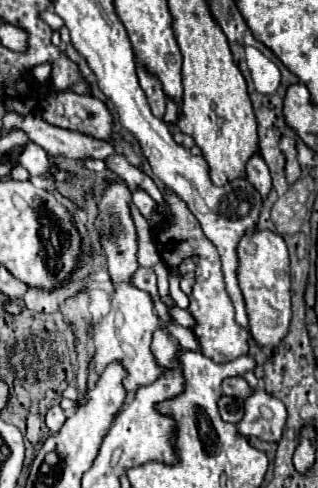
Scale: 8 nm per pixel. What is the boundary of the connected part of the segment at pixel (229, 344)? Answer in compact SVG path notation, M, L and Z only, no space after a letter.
M162 190L164 204L156 204L156 212L162 216L162 224L154 226L154 240L158 246L158 254L162 256L162 262L178 274L178 266L182 260L192 260L196 264L194 270L194 286L190 298L188 312L194 316L194 336L198 336L200 352L208 356L216 364L226 364L238 356L248 354L248 330L240 328L234 322L234 308L228 298L224 278L222 278L222 268L220 268L220 256L214 250L214 244L202 234L202 228L198 226L198 220L194 214L188 210L186 202L178 198L172 190Z

